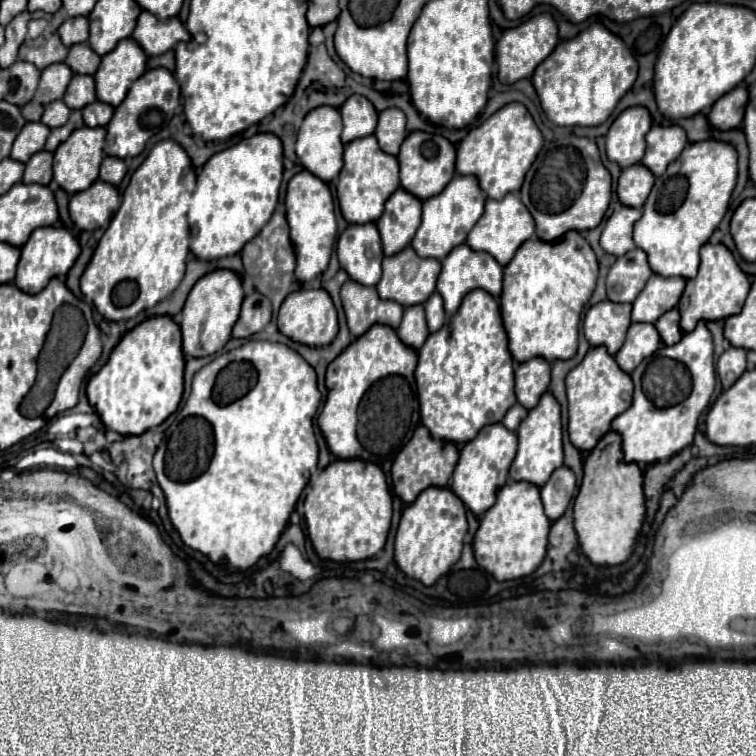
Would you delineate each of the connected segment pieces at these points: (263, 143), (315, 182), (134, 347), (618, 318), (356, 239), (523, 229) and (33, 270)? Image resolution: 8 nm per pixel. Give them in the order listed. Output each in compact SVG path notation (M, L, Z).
M260 132L252 138L244 138L238 144L214 154L198 174L196 190L190 198L188 222L192 230L192 252L202 260L214 260L222 256L232 256L242 250L242 246L252 240L260 228L270 220L276 204L278 204L278 190L282 182L282 142L276 134Z
M308 170L298 172L288 182L286 192L286 218L290 224L290 238L296 252L296 278L300 282L320 276L330 260L332 246L336 240L336 218L334 218L334 200L332 194L318 176Z
M154 316L140 322L128 334L122 336L118 346L112 350L108 362L88 380L86 394L90 406L100 414L102 422L124 436L138 436L152 426L162 424L180 404L184 390L184 352L182 352L182 334L180 326L172 316Z
M602 300L588 308L584 316L584 336L592 346L606 346L602 342L626 340L626 330L630 326L632 304L614 304Z
M374 222L350 224L336 242L340 266L358 284L374 286L382 276L382 240Z
M510 192L502 200L492 200L492 198L486 200L486 210L484 210L482 218L478 220L478 224L474 224L474 228L470 230L466 244L472 250L484 250L484 252L492 254L498 260L498 264L506 266L512 260L518 246L522 242L526 242L528 238L532 238L534 232L536 232L536 226L534 226L534 220L532 220L528 208L522 204L522 200L516 194Z
M42 226L30 234L28 242L20 250L22 250L22 258L18 262L14 284L28 294L38 294L50 282L50 278L66 276L66 272L74 266L80 254L80 244L74 238L74 234L64 226Z

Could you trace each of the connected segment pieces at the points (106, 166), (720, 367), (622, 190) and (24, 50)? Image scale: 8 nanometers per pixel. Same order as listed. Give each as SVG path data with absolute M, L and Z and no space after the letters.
M106 156L102 160L102 166L100 166L100 180L106 180L108 184L120 184L120 180L124 178L126 174L126 164L122 158L116 158L116 156Z
M730 346L716 364L716 372L720 376L722 388L730 388L746 370L746 350L744 348L734 348Z
M634 164L634 166L622 170L616 192L618 192L618 198L622 204L642 208L652 186L654 186L654 174L644 164Z
M52 34L42 46L22 46L20 48L20 58L26 62L32 62L38 70L44 70L46 66L54 62L64 62L68 54L68 48L62 44L58 34Z

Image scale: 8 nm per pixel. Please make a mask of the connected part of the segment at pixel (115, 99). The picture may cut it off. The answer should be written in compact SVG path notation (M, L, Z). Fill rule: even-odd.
M124 38L116 48L102 56L102 64L94 74L98 100L118 106L130 84L146 72L146 52L134 38Z

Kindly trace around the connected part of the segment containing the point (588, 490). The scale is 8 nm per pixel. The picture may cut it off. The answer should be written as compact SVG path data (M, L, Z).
M610 430L584 460L584 480L574 502L574 528L580 550L598 566L626 562L640 532L644 512L642 470L634 462L624 462L622 438Z

